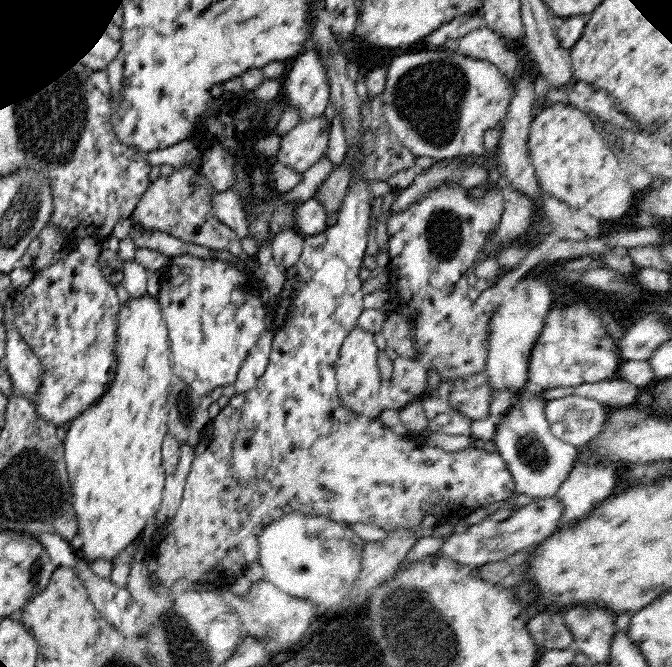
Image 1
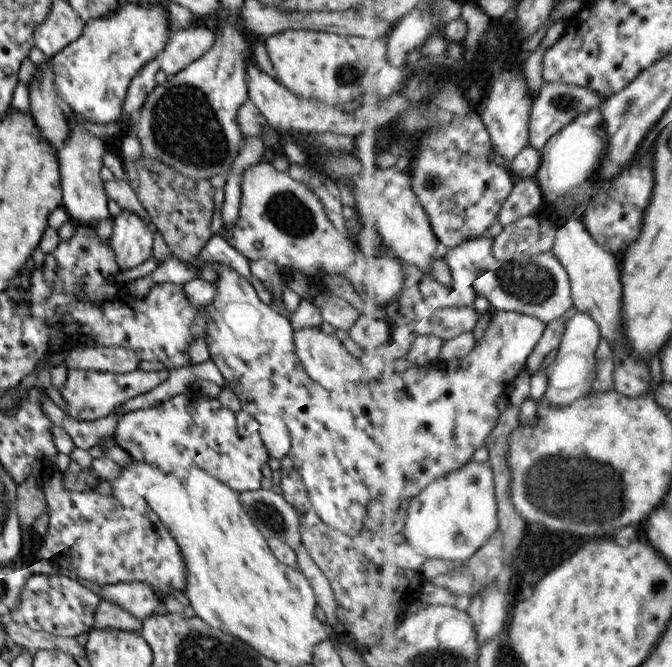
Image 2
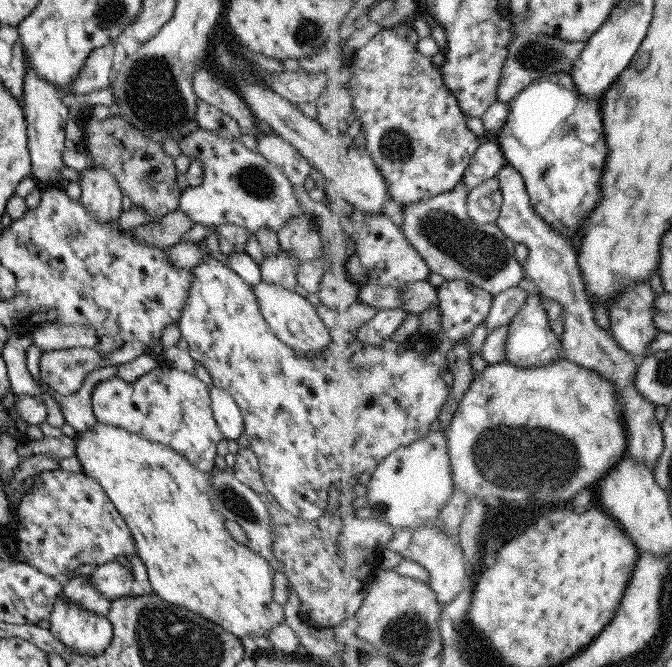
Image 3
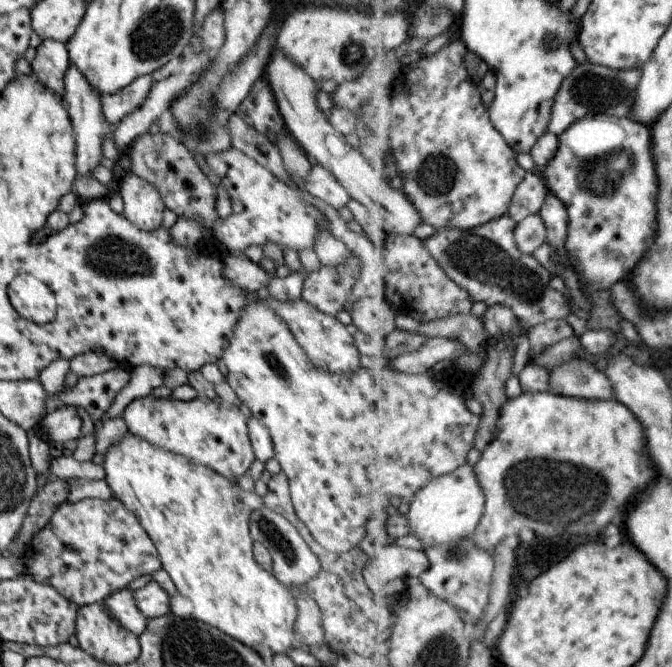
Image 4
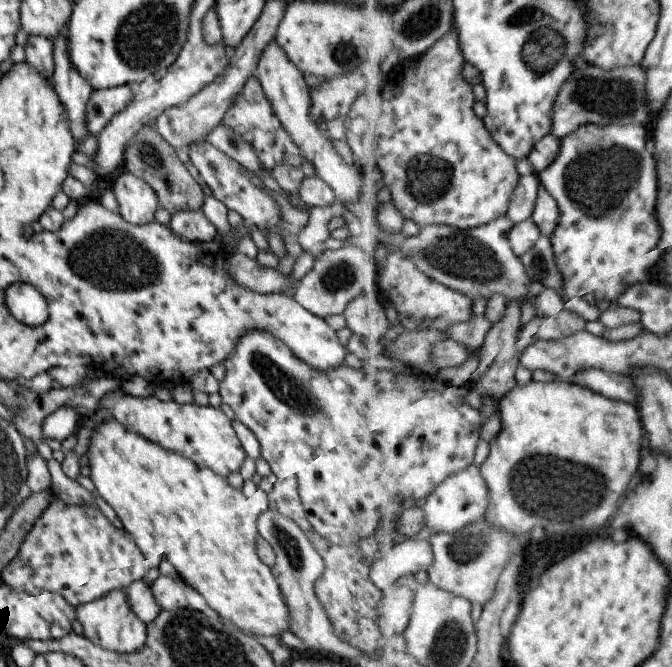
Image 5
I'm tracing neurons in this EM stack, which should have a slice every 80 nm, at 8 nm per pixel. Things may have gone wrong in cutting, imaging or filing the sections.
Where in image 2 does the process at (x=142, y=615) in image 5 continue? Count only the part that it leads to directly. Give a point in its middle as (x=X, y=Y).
(x=107, y=617)

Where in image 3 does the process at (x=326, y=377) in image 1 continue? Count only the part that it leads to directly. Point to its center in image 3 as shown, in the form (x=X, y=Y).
(x=317, y=422)

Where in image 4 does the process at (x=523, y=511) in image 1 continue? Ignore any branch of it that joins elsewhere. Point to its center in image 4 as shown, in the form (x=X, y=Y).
(x=578, y=379)

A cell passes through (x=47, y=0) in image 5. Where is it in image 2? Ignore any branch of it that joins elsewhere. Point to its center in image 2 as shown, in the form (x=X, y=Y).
(x=63, y=25)

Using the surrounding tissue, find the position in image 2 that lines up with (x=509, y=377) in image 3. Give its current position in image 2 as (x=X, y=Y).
(x=554, y=406)

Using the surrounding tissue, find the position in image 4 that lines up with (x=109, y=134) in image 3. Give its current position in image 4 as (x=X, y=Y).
(x=153, y=156)

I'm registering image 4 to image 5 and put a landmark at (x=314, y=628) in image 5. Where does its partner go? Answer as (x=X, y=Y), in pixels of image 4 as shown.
(x=306, y=632)

